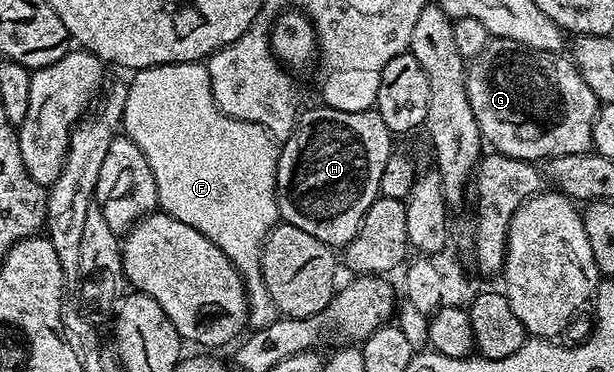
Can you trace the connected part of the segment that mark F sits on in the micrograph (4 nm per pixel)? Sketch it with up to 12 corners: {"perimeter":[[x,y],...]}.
{"perimeter":[[203,62],[134,71],[121,130],[162,213],[235,263],[247,326],[280,151],[217,108]]}

